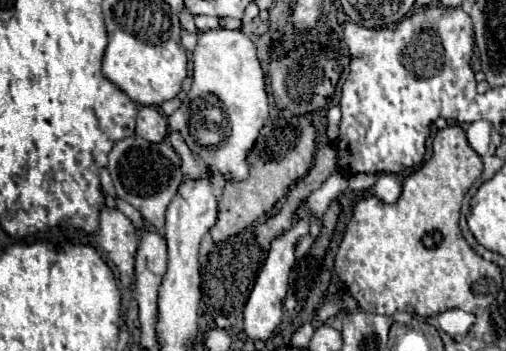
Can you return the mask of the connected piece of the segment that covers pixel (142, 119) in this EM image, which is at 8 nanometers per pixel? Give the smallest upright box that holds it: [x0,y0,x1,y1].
[136,106,168,142]

